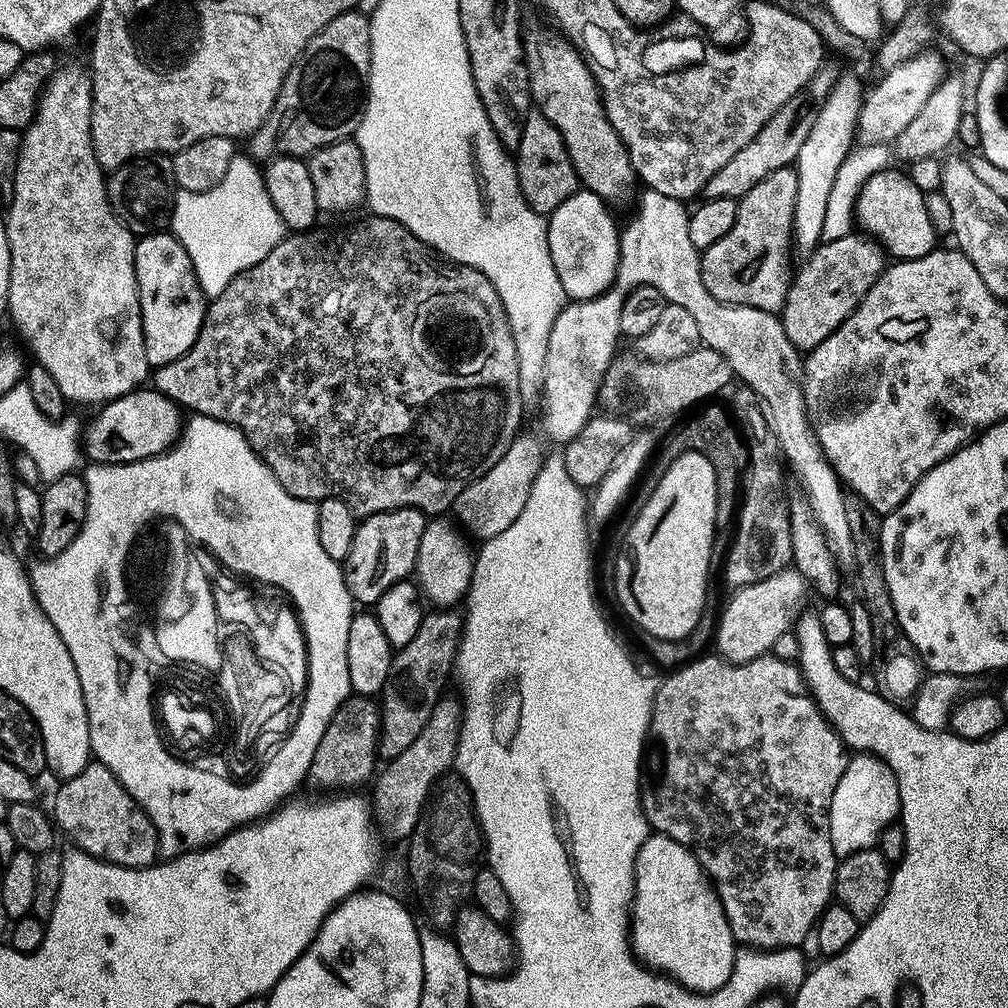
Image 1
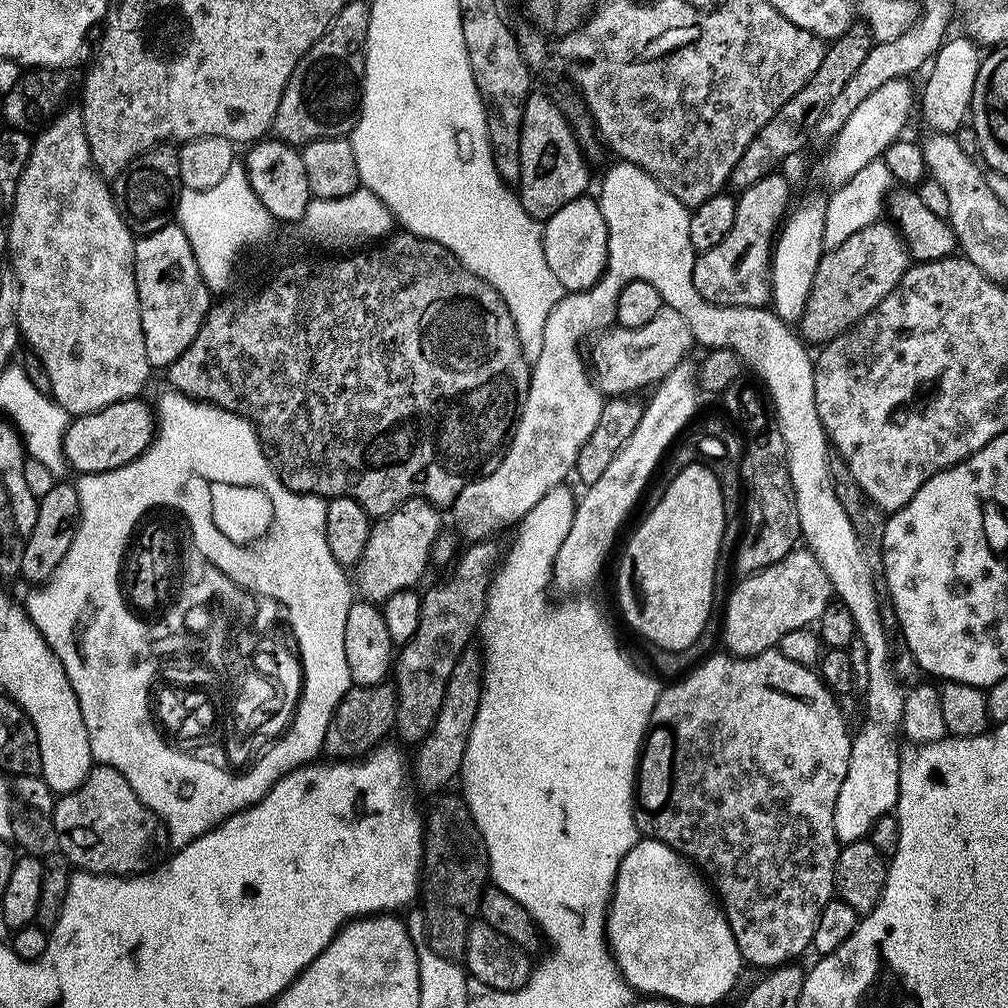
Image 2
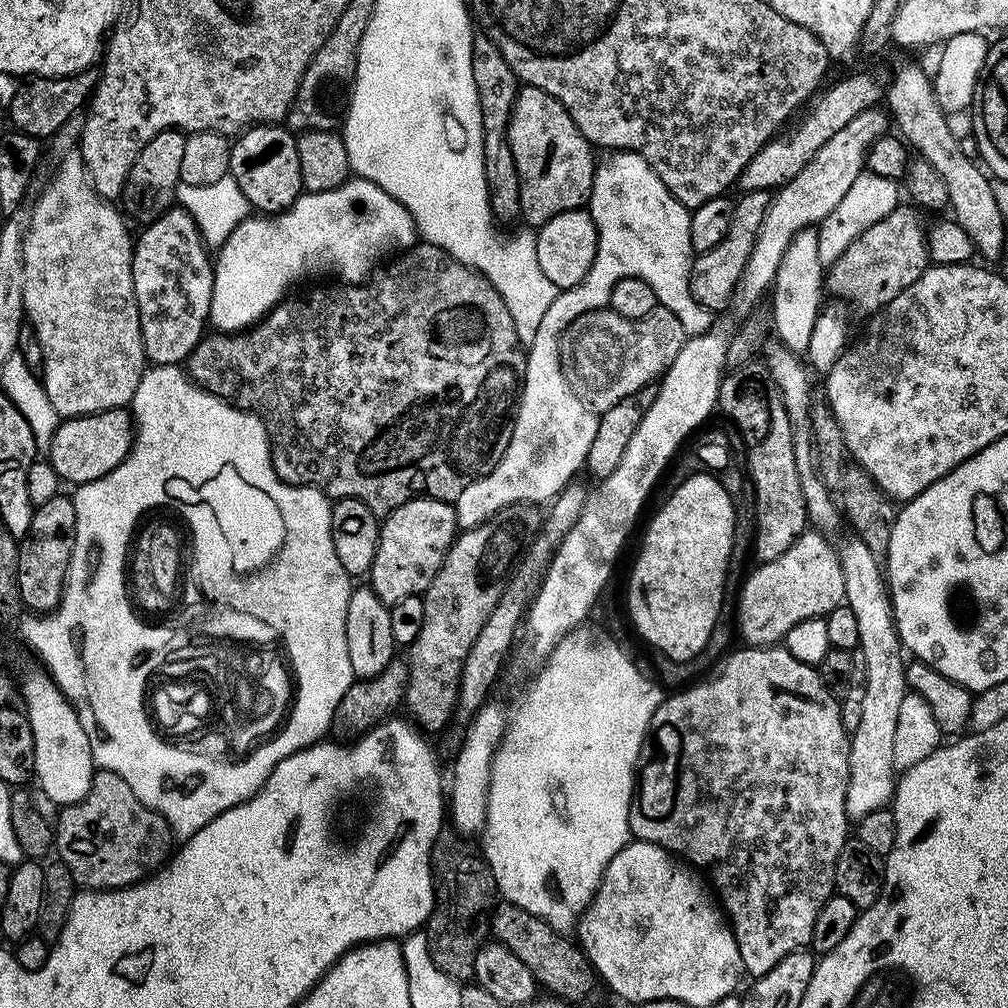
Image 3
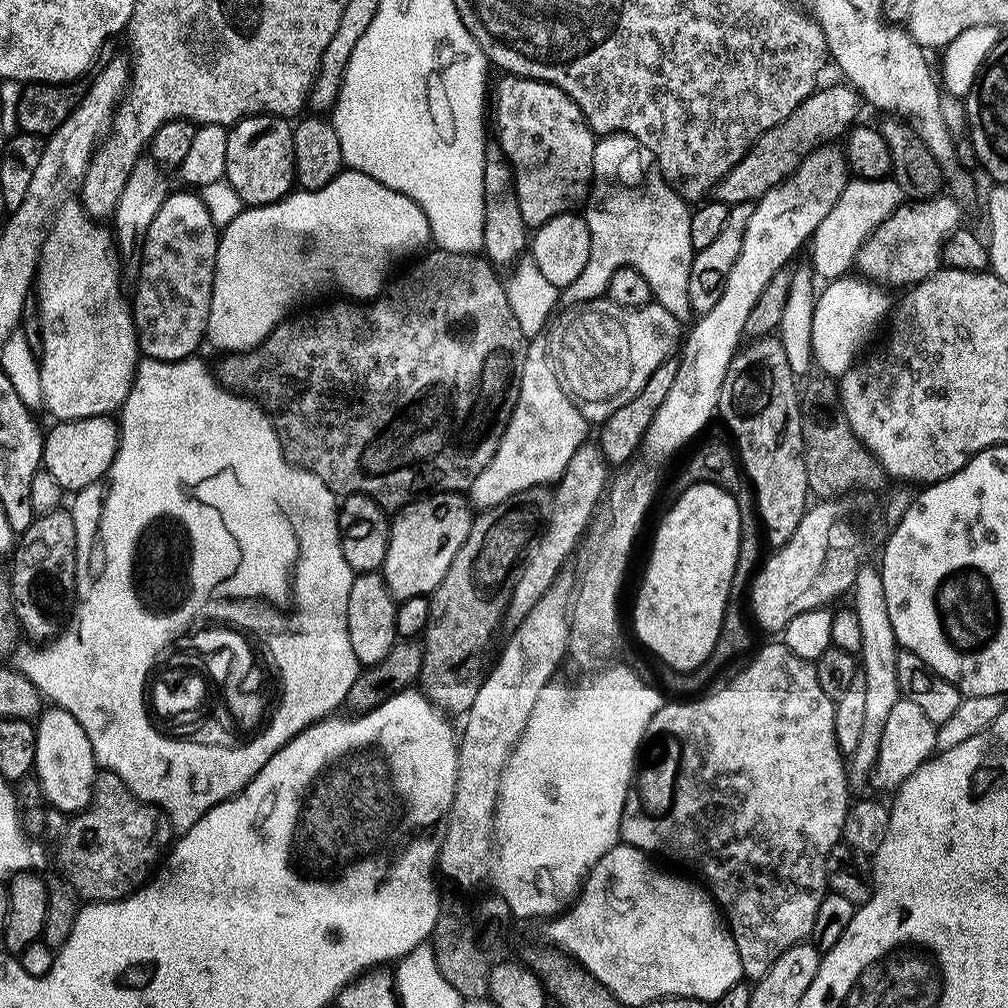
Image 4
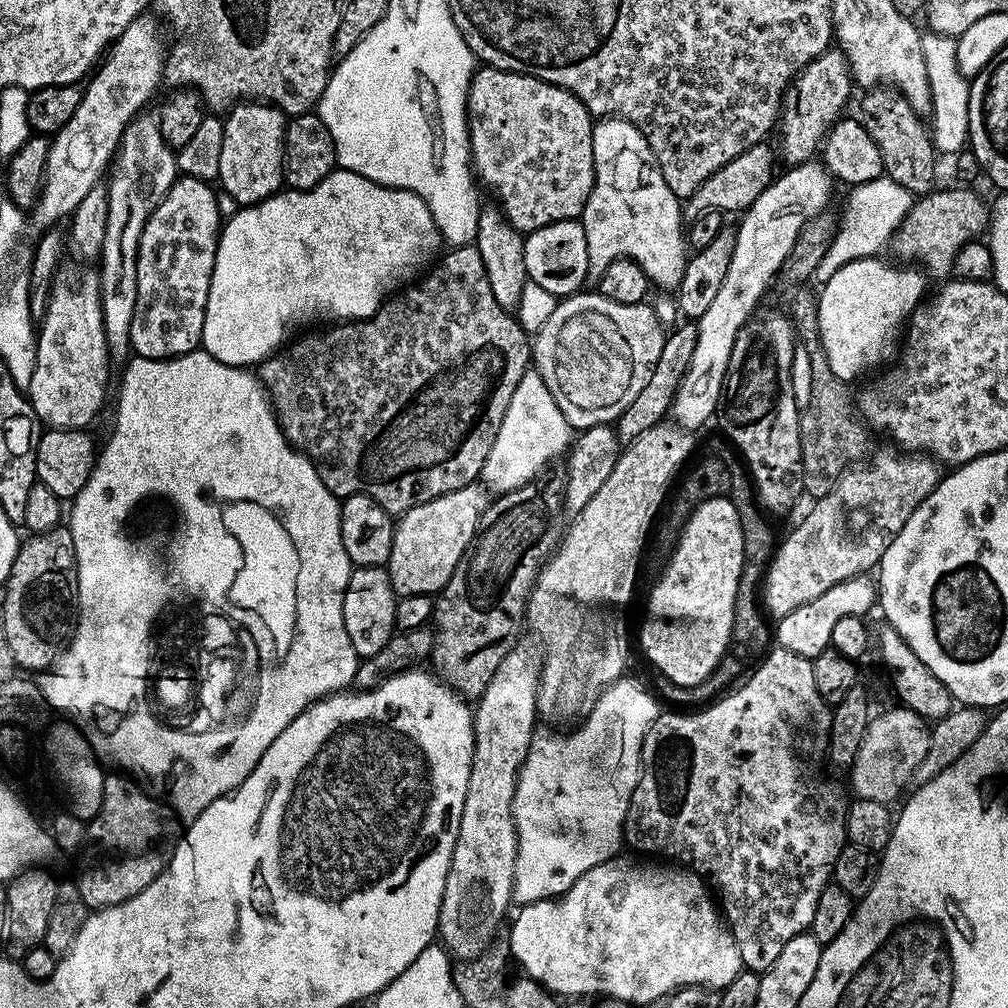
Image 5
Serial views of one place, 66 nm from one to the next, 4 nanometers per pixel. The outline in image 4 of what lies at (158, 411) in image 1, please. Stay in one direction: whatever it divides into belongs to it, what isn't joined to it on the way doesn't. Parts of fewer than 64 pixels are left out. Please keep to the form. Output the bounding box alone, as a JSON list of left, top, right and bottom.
[42,415,120,493]

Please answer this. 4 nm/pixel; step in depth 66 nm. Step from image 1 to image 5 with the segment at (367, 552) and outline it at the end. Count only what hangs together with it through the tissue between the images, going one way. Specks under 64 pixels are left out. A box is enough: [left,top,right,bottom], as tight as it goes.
[386,484,486,597]

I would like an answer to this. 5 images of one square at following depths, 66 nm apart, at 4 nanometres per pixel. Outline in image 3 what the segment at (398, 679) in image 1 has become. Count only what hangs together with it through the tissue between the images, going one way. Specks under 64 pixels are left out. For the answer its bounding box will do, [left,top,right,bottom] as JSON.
[404,504,542,733]

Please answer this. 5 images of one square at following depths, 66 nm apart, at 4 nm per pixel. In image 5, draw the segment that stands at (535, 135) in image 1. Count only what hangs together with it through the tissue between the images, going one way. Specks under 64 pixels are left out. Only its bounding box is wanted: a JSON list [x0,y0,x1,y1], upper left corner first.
[468,67,594,234]

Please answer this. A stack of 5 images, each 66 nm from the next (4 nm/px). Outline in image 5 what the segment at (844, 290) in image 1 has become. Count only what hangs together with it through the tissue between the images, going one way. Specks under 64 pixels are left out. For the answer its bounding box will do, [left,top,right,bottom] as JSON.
[890,187,990,282]

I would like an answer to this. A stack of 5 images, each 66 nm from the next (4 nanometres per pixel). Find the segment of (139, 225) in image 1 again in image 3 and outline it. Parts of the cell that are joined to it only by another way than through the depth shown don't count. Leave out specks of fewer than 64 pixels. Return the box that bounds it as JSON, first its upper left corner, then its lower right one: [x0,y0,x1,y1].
[122,128,188,226]

